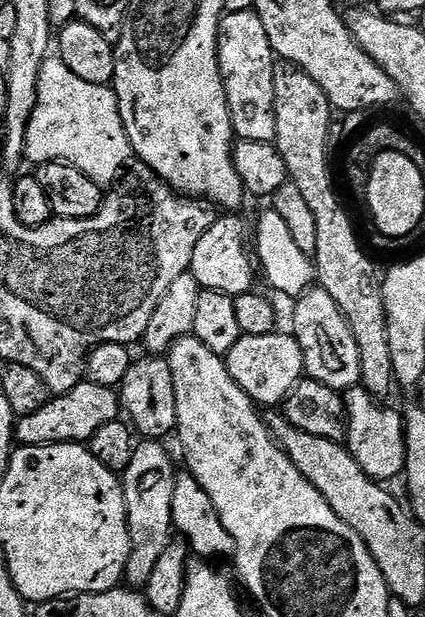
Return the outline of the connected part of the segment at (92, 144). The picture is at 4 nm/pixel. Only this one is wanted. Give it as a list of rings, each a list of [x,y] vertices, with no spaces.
[[[58,58],[45,60],[38,78],[38,102],[26,130],[24,155],[36,166],[53,162],[68,164],[82,170],[86,178],[98,185],[115,185],[125,171],[124,163],[134,156],[126,126],[122,126],[115,91],[107,84],[78,78]]]

